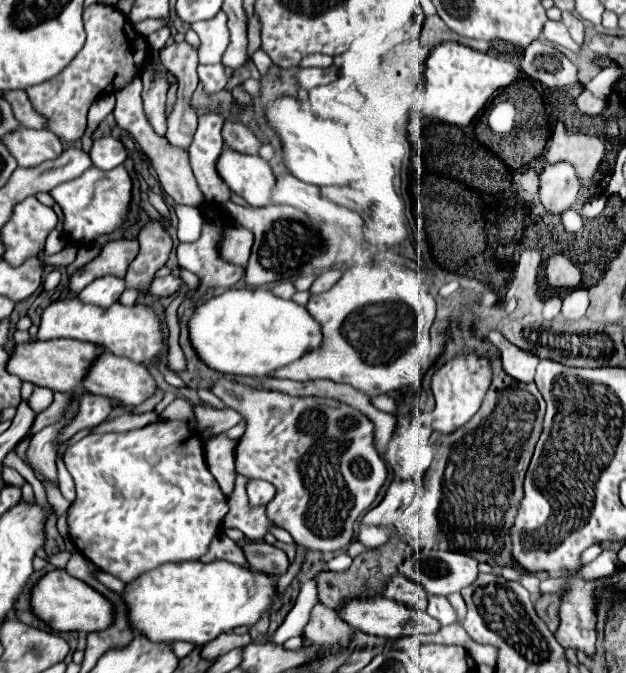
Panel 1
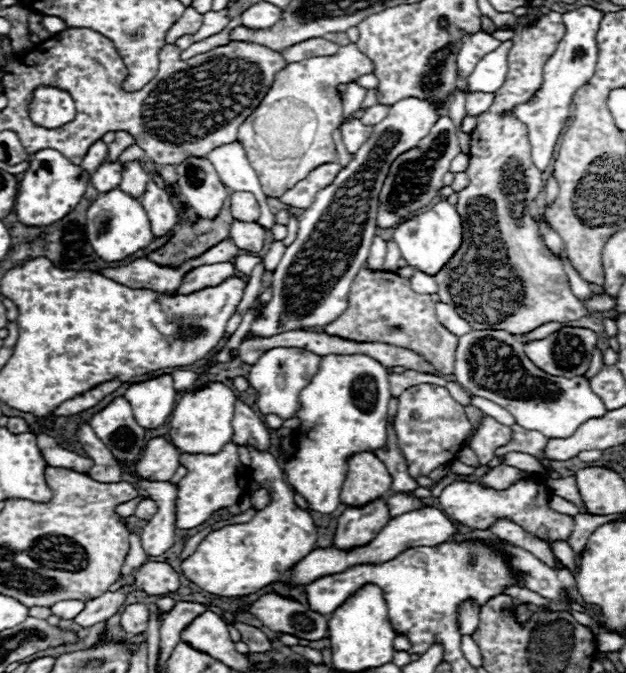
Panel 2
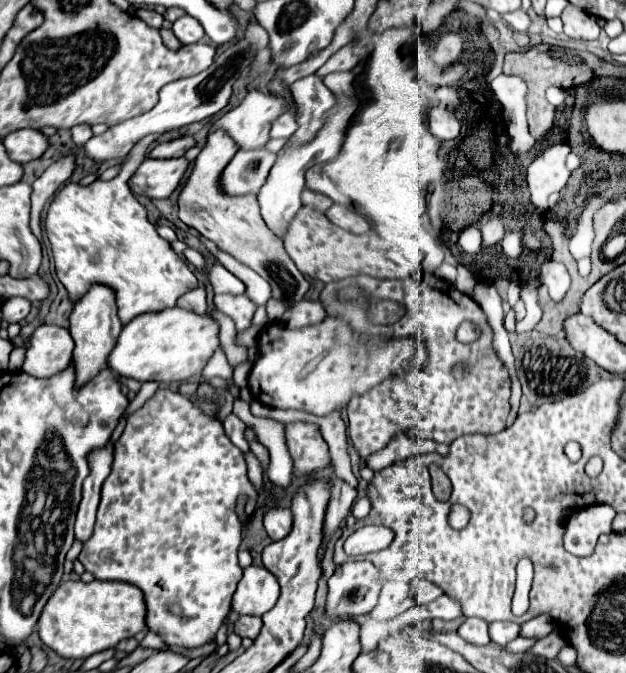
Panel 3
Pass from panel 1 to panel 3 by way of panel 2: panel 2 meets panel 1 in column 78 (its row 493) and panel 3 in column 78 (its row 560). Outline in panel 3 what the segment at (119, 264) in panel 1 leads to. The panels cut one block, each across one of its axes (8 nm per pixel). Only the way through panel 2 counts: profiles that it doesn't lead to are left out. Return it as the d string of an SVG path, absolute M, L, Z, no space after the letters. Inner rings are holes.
M148 134L138 140L118 176L108 182L94 180L88 186L68 182L52 200L44 224L52 246L56 274L66 286L70 300L76 302L94 282L106 284L116 292L122 324L128 324L132 318L146 312L174 308L182 294L198 288L192 270L170 244L160 238L156 226L146 218L146 208L136 200L128 186L130 176L146 160L148 146L158 138L158 134Z

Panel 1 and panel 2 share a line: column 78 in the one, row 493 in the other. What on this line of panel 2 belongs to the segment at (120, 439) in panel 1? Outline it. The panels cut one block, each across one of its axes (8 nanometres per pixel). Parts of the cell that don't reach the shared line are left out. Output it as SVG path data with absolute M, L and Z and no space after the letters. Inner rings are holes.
M522 478L508 486L506 490L494 490L494 488L484 488L478 482L452 482L448 484L442 494L438 496L440 510L456 524L460 526L470 526L478 530L488 530L498 518L508 518L514 524L522 526L526 532L534 534L536 538L548 542L552 546L554 540L570 540L572 528L574 528L574 518L568 514L560 514L548 506L550 502L550 492L544 482L538 478Z

